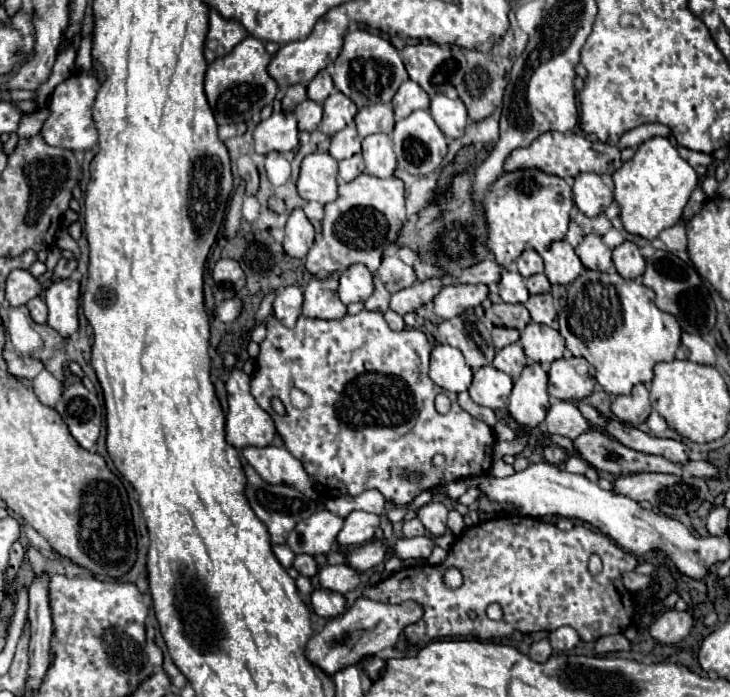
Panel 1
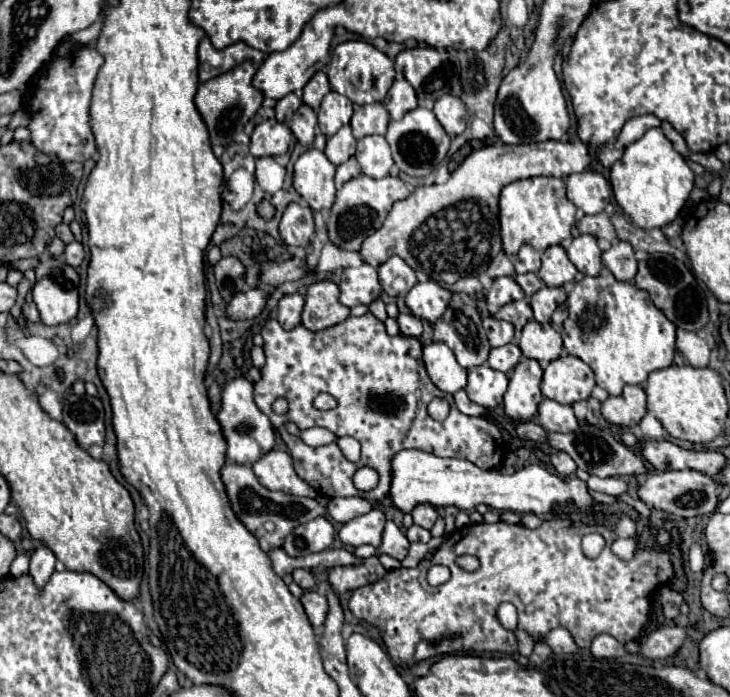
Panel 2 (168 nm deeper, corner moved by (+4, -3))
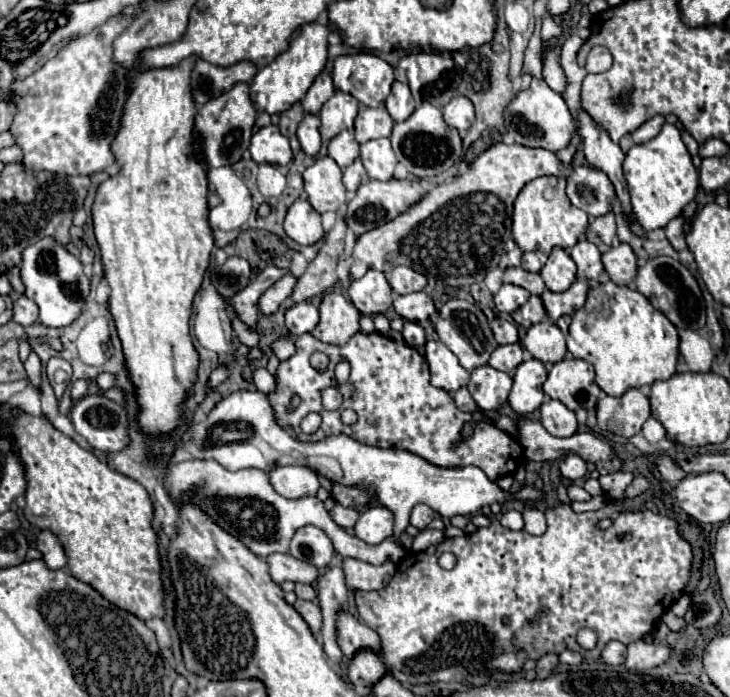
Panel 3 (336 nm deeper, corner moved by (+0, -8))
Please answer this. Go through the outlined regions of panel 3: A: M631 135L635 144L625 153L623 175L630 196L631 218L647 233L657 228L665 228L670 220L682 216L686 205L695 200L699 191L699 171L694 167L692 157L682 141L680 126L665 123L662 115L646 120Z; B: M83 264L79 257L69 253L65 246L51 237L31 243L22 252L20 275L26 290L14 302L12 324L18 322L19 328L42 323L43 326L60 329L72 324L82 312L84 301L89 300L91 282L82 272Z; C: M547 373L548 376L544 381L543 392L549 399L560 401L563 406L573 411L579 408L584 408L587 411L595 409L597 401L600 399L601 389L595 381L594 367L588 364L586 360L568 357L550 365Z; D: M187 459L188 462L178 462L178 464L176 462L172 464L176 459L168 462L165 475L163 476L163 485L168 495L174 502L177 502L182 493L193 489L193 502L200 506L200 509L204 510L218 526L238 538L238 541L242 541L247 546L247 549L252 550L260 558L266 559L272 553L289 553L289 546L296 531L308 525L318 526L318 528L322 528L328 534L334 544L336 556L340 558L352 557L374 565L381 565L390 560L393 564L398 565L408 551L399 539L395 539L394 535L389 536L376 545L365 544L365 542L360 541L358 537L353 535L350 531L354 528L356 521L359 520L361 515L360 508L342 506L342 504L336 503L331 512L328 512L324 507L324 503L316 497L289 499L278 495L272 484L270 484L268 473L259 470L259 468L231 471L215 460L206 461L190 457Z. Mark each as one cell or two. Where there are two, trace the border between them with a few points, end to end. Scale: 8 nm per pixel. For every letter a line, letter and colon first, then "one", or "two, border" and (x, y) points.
A: two, border (664, 122), (656, 135), (642, 143), (635, 144)
B: two, border (22, 295), (25, 295), (37, 305), (39, 322)
C: one
D: two, border (330, 512), (330, 517), (333, 521), (349, 531)

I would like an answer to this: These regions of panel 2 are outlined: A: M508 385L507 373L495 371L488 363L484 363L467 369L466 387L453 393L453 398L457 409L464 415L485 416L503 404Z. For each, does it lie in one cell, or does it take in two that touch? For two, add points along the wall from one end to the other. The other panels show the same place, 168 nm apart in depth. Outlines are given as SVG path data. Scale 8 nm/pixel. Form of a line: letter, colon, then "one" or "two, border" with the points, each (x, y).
A: two, border (464, 389), (467, 396), (473, 402), (480, 404), (487, 411)

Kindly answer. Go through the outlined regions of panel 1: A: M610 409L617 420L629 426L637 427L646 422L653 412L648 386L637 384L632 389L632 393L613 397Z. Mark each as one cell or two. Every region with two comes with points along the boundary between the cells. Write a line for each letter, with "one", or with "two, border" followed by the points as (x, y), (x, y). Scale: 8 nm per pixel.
A: one

